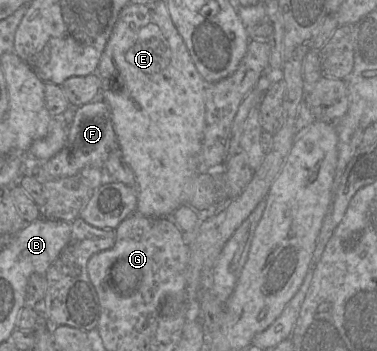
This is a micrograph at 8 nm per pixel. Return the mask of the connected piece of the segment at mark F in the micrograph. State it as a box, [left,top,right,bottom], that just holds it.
[25,100,118,181]

